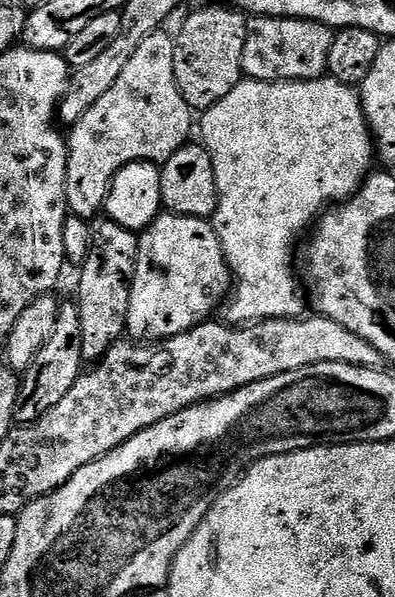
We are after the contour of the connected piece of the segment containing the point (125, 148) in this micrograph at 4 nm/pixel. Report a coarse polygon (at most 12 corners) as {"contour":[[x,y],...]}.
{"contour":[[143,38],[68,129],[65,203],[96,217],[136,160],[169,160],[195,116],[173,41]]}

